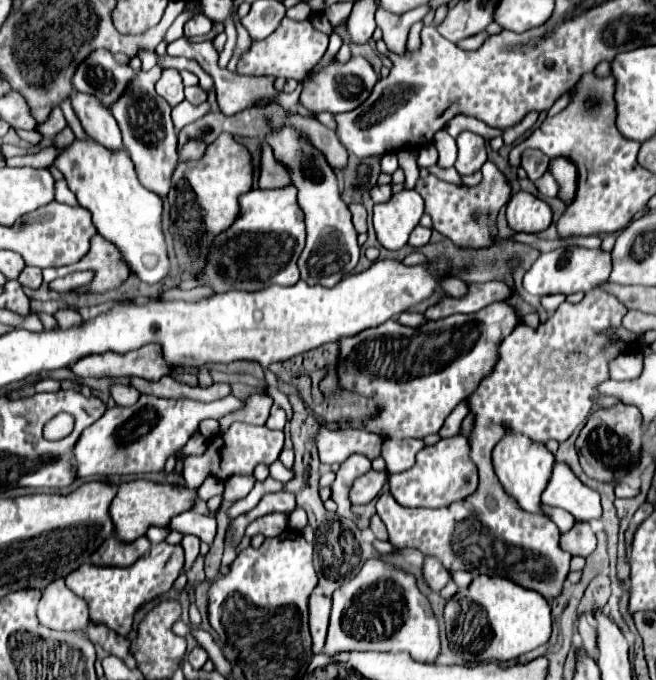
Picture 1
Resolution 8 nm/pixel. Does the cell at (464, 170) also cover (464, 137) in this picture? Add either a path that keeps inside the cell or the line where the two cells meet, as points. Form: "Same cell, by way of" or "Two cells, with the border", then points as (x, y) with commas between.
Same cell, by way of (466, 154)

